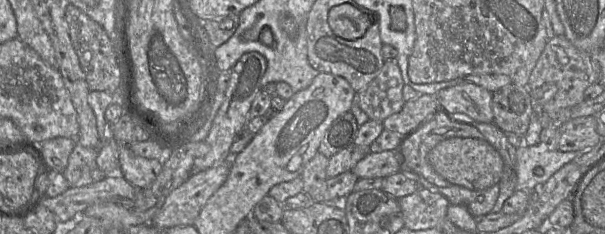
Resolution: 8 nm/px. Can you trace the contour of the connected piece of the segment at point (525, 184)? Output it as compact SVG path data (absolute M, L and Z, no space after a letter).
M535 113L532 114L528 130L523 136L523 144L516 152L515 189L529 195L538 184L546 182L565 164L573 161L582 152L562 152L548 150L540 142L544 125Z

